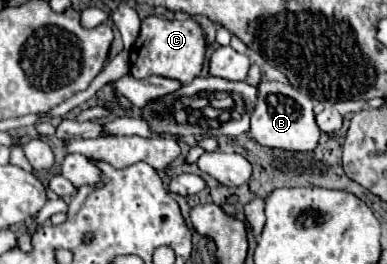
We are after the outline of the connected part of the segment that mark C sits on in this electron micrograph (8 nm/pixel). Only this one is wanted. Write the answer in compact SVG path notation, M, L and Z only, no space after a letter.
M147 16L141 22L139 38L131 48L129 74L135 78L147 78L157 74L179 80L181 84L189 84L189 80L193 80L201 72L205 62L205 52L207 52L205 32L195 18L189 16L185 20L165 20L159 16Z

